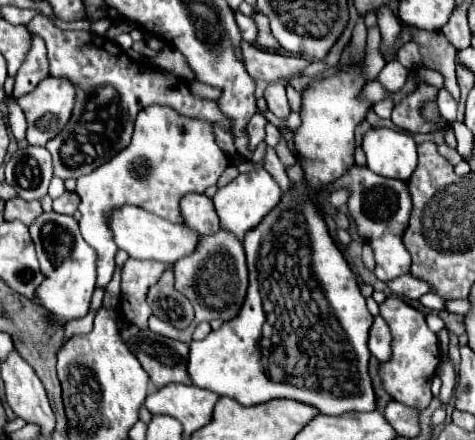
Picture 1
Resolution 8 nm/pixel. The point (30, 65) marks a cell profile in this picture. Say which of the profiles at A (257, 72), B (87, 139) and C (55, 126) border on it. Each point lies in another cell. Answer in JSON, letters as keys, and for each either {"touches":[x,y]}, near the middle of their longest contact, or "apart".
{"A":"apart","B":{"touches":[46,50]},"C":{"touches":[35,87]}}

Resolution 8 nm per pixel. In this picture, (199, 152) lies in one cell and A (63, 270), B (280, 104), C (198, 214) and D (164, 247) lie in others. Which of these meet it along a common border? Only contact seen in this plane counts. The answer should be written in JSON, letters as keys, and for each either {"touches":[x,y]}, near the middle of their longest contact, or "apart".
{"A":{"touches":[94,252]},"B":"apart","C":{"touches":[180,201]},"D":{"touches":[140,208]}}

